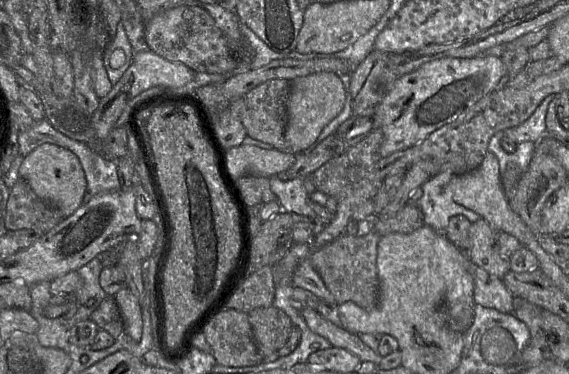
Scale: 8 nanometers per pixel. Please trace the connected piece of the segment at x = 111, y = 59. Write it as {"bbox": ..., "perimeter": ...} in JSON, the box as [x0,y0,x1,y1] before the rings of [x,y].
{"bbox":[103,22,134,86],"perimeter":[[[120,22],[116,34],[104,51],[103,64],[112,86],[115,85],[131,65],[134,50]]]}

